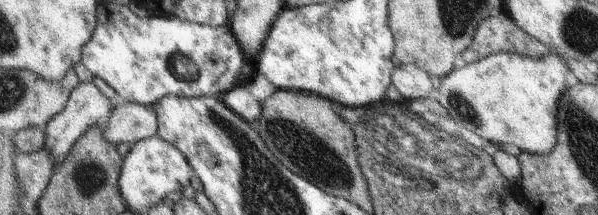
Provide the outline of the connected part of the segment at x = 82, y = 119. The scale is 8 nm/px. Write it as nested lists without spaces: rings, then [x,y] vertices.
[[[95,81],[82,82],[72,93],[67,107],[47,126],[47,146],[53,150],[57,158],[57,166],[60,166],[71,153],[74,145],[94,126],[107,121],[114,112],[112,99],[95,83]]]

